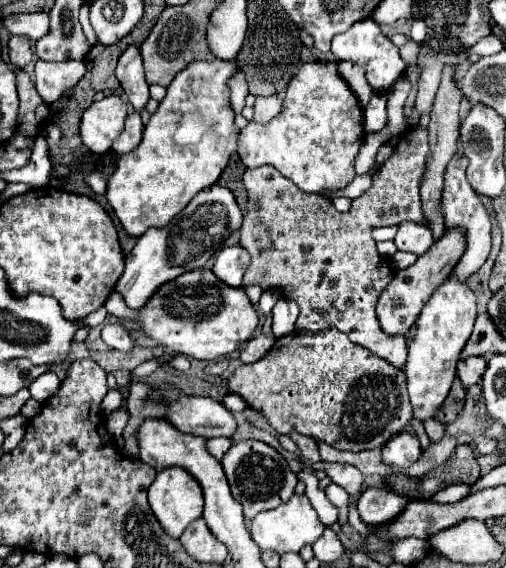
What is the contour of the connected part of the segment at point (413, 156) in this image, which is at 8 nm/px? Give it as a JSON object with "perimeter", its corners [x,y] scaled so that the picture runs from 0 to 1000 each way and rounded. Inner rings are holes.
{"perimeter":[[[814,224],[814,227],[798,231],[798,234],[791,238],[791,245],[787,245],[787,255],[779,259],[775,276],[771,276],[759,290],[751,290],[747,301],[739,305],[731,336],[723,336],[715,347],[700,350],[692,371],[684,371],[684,375],[668,375],[664,364],[656,361],[656,354],[652,354],[648,347],[640,347],[640,343],[617,343],[617,340],[593,336],[577,319],[569,319],[565,312],[557,312],[545,298],[538,298],[538,294],[530,294],[530,290],[526,290],[526,294],[506,294],[506,298],[486,298],[486,305],[482,305],[482,326],[486,326],[486,336],[490,336],[490,371],[486,371],[486,379],[482,379],[482,393],[478,393],[478,403],[474,403],[474,431],[494,445],[498,463],[494,463],[494,470],[490,470],[486,481],[482,481],[478,502],[482,502],[482,505],[514,502],[518,512],[526,512],[526,509],[530,509],[530,512],[534,512],[534,509],[553,509],[561,526],[585,530],[589,540],[593,540],[593,555],[589,555],[589,565],[585,565],[585,579],[636,583],[636,579],[648,579],[648,576],[664,576],[664,579],[680,583],[680,586],[692,593],[692,600],[700,600],[700,604],[723,611],[723,614],[731,614],[739,625],[747,625],[747,629],[763,632],[767,639],[775,639],[779,646],[791,646],[791,650],[794,650],[794,646],[798,646],[798,632],[802,632],[798,590],[775,590],[775,593],[771,593],[767,586],[755,583],[751,565],[743,562],[743,526],[759,516],[759,505],[767,505],[767,498],[779,491],[779,474],[775,474],[775,470],[751,470],[751,467],[759,463],[759,456],[755,456],[755,449],[751,449],[747,438],[743,438],[743,424],[735,421],[735,407],[739,407],[743,400],[787,396],[787,393],[794,393],[794,389],[818,389],[818,393],[830,393],[830,396],[846,396],[846,393],[838,393],[838,371],[834,371],[834,357],[830,357],[830,322],[834,322],[838,298],[842,298],[842,276],[846,276],[846,227],[838,227],[838,224]]]}

